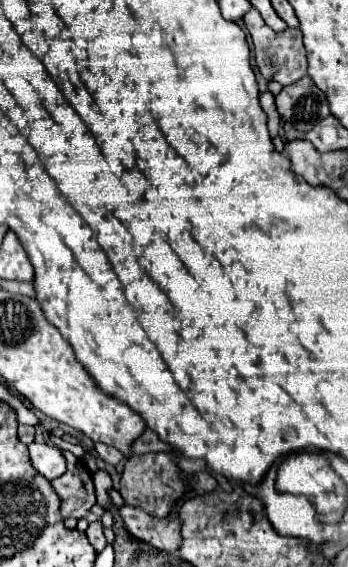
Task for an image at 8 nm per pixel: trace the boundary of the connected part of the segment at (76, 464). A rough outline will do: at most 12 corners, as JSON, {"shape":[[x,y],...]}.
{"shape":[[64,451],[68,471],[52,481],[62,517],[82,519],[96,505],[92,473]]}

